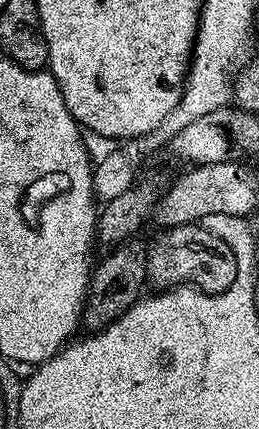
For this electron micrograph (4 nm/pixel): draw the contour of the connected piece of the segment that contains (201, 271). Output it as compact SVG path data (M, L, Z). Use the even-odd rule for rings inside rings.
M198 223L175 225L162 231L154 242L149 242L146 271L149 280L155 281L158 287L169 286L171 282L185 283L206 293L219 293L232 287L232 279L236 279L236 259L217 232Z

